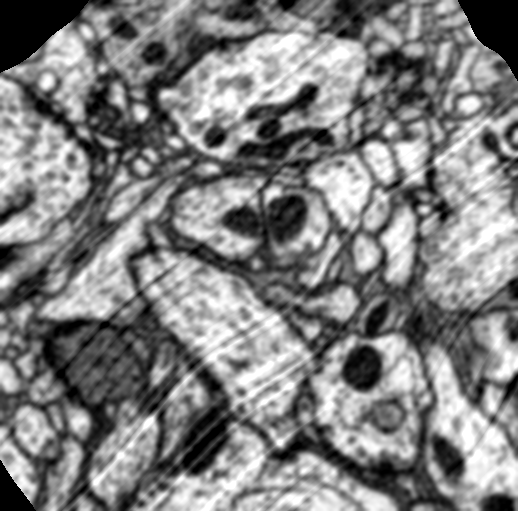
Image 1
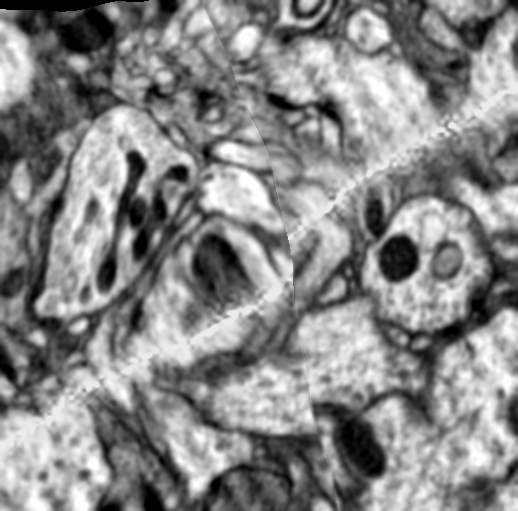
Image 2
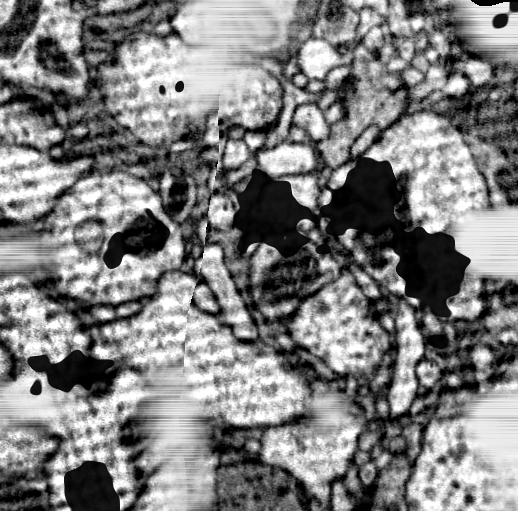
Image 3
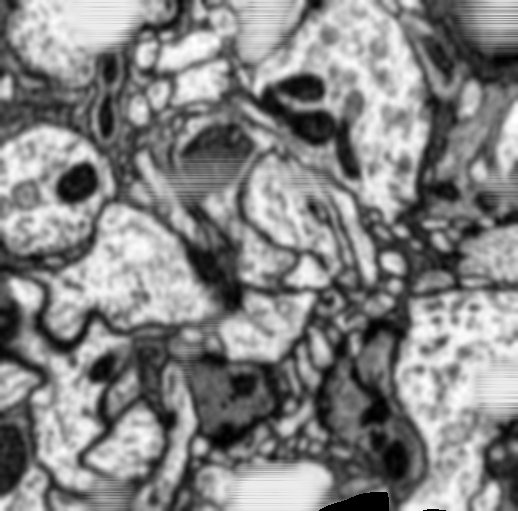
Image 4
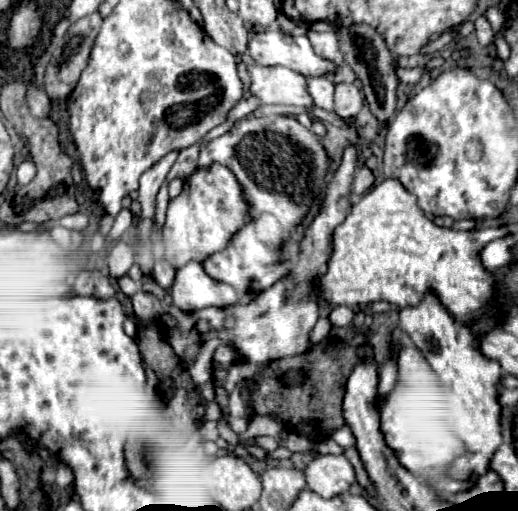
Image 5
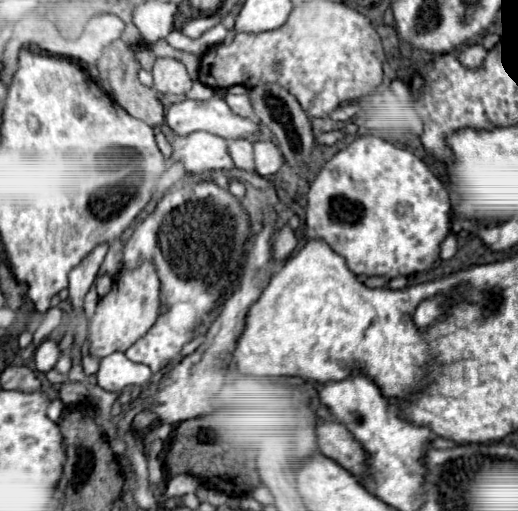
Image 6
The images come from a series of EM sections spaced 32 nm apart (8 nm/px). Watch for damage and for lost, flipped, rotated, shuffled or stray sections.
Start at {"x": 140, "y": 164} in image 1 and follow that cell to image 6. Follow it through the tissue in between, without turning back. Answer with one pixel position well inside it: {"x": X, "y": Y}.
{"x": 47, "y": 356}

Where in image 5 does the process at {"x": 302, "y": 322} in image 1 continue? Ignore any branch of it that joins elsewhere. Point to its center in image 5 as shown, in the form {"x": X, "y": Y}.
{"x": 362, "y": 183}

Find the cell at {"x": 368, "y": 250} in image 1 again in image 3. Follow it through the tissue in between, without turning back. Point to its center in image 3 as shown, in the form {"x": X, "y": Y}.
{"x": 218, "y": 209}

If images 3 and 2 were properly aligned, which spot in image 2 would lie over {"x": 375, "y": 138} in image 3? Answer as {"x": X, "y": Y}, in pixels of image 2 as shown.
{"x": 166, "y": 129}

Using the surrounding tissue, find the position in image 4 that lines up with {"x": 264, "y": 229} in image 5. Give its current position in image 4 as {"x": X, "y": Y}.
{"x": 238, "y": 228}

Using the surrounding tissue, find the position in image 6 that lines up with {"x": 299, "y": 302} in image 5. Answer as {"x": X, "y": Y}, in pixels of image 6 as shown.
{"x": 204, "y": 372}

